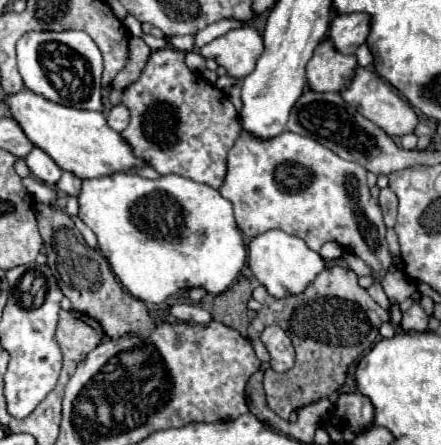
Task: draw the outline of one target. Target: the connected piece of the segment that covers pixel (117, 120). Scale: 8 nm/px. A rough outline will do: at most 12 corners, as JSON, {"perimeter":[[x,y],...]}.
{"perimeter":[[124,105],[106,113],[106,121],[114,131],[128,125],[130,113]]}

